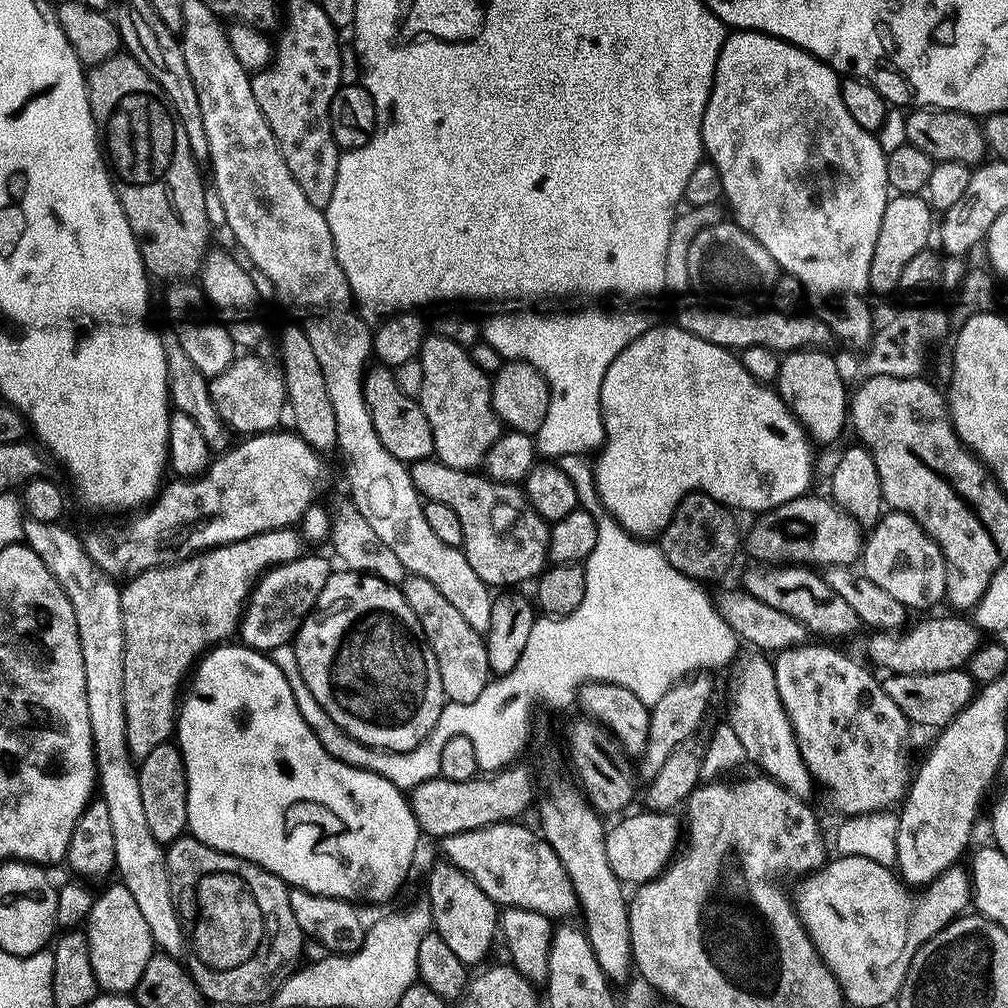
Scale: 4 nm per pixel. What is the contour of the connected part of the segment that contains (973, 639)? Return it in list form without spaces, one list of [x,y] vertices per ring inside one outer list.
[[[963,615],[944,616],[941,620],[924,620],[921,624],[916,624],[912,629],[906,631],[873,631],[872,637],[868,640],[868,654],[873,662],[882,668],[889,668],[892,672],[901,672],[901,677],[911,678],[919,672],[940,672],[963,669],[969,658],[974,654],[974,650],[982,643],[981,629],[977,628],[971,619],[963,620]]]

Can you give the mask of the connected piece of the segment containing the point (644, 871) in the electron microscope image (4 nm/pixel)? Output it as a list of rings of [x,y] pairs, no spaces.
[[[643,810],[633,816],[625,815],[616,825],[607,829],[606,858],[610,858],[610,870],[628,886],[649,884],[655,880],[665,868],[673,863],[676,852],[676,839],[681,839],[682,824],[672,817],[668,810]]]

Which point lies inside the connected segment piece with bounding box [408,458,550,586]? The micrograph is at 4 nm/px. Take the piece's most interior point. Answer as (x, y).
(511, 545)

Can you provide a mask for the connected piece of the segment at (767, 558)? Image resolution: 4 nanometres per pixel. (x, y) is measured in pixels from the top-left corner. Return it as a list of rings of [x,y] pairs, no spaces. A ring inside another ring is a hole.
[[[805,494],[786,502],[782,506],[773,508],[771,512],[765,512],[759,517],[760,520],[752,529],[746,532],[746,544],[748,540],[748,552],[753,556],[753,561],[767,562],[772,566],[816,566],[812,564],[829,565],[855,565],[862,552],[861,525],[852,522],[847,526],[849,519],[841,512],[831,499],[823,500],[820,496]]]

